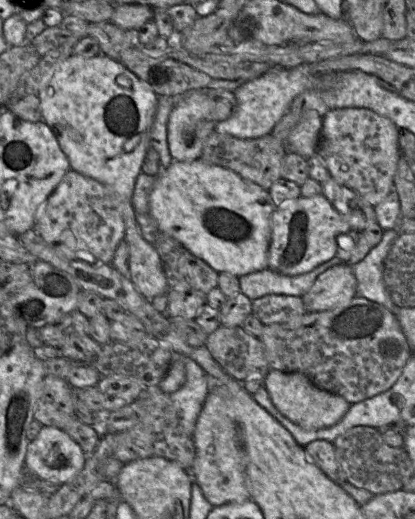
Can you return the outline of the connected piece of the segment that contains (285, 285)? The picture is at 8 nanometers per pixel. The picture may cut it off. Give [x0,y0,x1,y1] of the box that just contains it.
[239,256,343,301]

